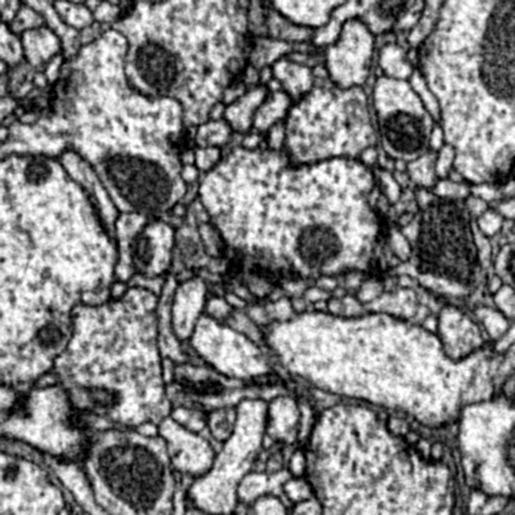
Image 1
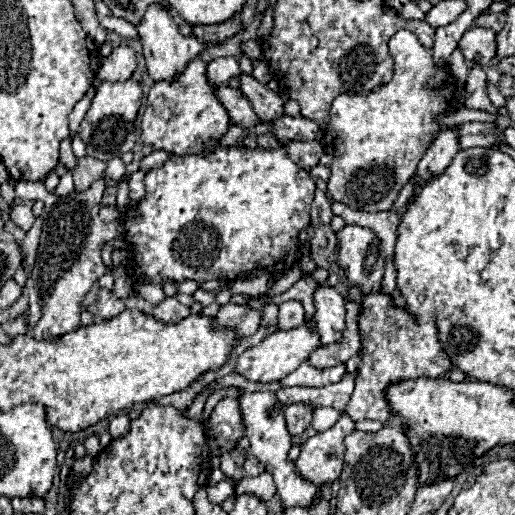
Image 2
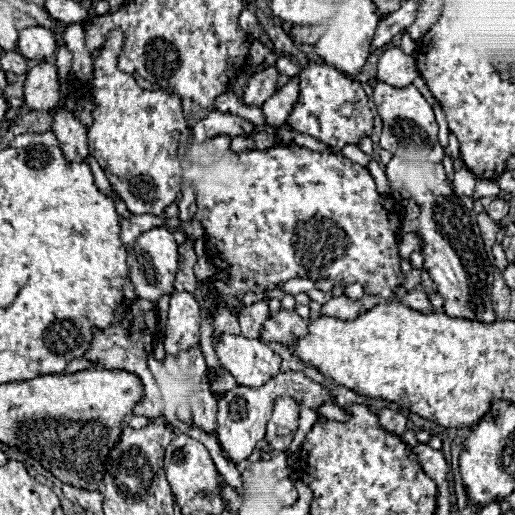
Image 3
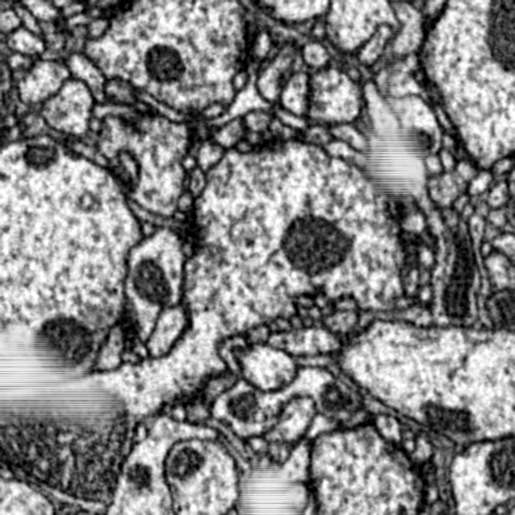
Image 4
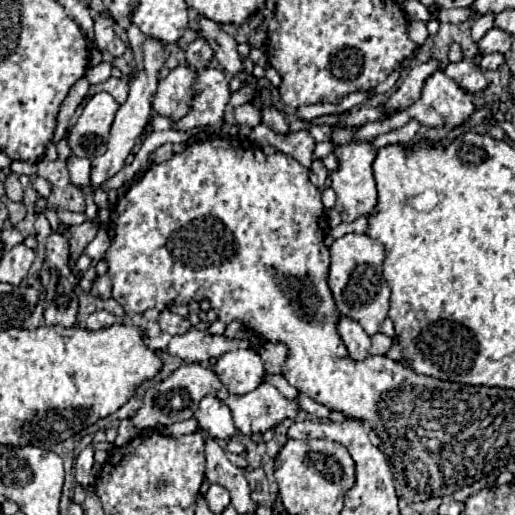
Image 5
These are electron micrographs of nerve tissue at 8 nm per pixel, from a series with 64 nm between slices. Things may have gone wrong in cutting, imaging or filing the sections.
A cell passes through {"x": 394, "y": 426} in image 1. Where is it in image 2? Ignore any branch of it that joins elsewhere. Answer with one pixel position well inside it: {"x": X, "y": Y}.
{"x": 119, "y": 427}

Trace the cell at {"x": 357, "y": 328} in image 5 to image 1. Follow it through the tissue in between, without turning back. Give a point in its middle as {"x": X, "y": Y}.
{"x": 189, "y": 298}

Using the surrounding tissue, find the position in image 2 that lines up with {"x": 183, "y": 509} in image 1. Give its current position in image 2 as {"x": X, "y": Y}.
{"x": 331, "y": 509}

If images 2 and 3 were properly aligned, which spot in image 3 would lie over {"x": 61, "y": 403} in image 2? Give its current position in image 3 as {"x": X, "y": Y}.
{"x": 462, "y": 394}

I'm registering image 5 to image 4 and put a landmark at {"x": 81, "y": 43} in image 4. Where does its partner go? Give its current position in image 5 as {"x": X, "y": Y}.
{"x": 433, "y": 43}

